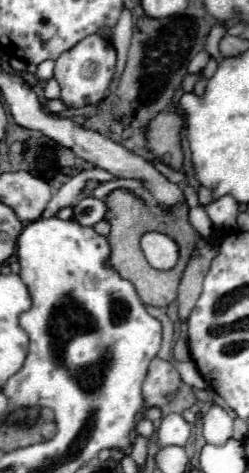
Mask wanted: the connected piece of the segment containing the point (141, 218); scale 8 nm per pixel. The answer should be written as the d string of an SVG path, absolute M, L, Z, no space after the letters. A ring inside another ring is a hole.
M114 190L106 196L106 220L110 222L112 230L108 234L108 244L112 248L110 252L110 264L112 268L126 280L130 280L138 292L138 296L142 298L144 304L148 306L158 306L158 308L166 308L168 304L172 304L176 300L176 292L178 292L178 284L182 278L182 272L186 268L188 258L192 256L194 248L196 248L196 230L190 226L188 222L188 206L186 204L178 204L172 208L162 208L162 206L146 206L134 192L130 190ZM146 232L162 232L168 234L180 248L180 260L172 270L166 272L158 272L154 268L148 266L144 252L140 250L140 236Z

